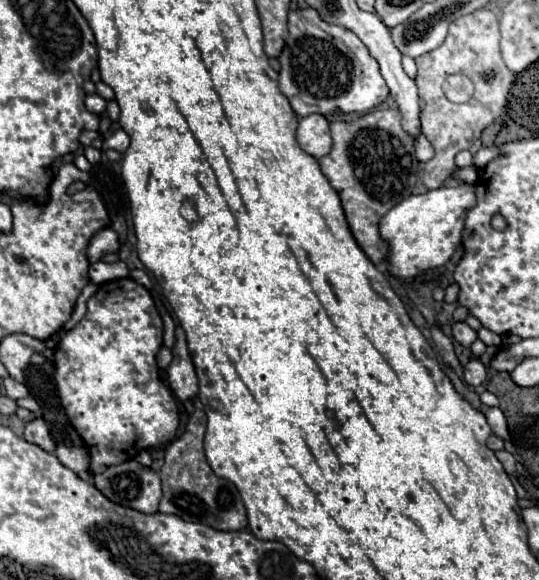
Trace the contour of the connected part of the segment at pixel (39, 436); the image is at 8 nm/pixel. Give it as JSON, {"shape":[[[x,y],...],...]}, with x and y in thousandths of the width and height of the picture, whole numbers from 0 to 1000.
{"shape":[[[59,721],[56,728],[48,728],[48,741],[45,741],[45,755],[59,766],[71,766],[74,772],[89,776],[89,779],[100,779],[104,766],[96,762],[93,748],[89,748],[89,738],[85,738],[85,728],[78,721]]]}

